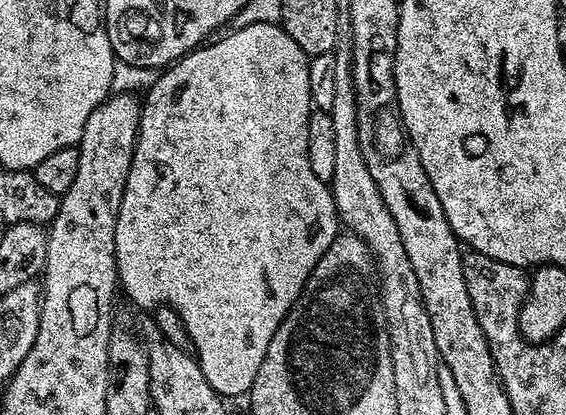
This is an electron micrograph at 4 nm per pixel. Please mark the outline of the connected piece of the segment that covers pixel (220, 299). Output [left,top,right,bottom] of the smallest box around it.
[115,23,341,398]

